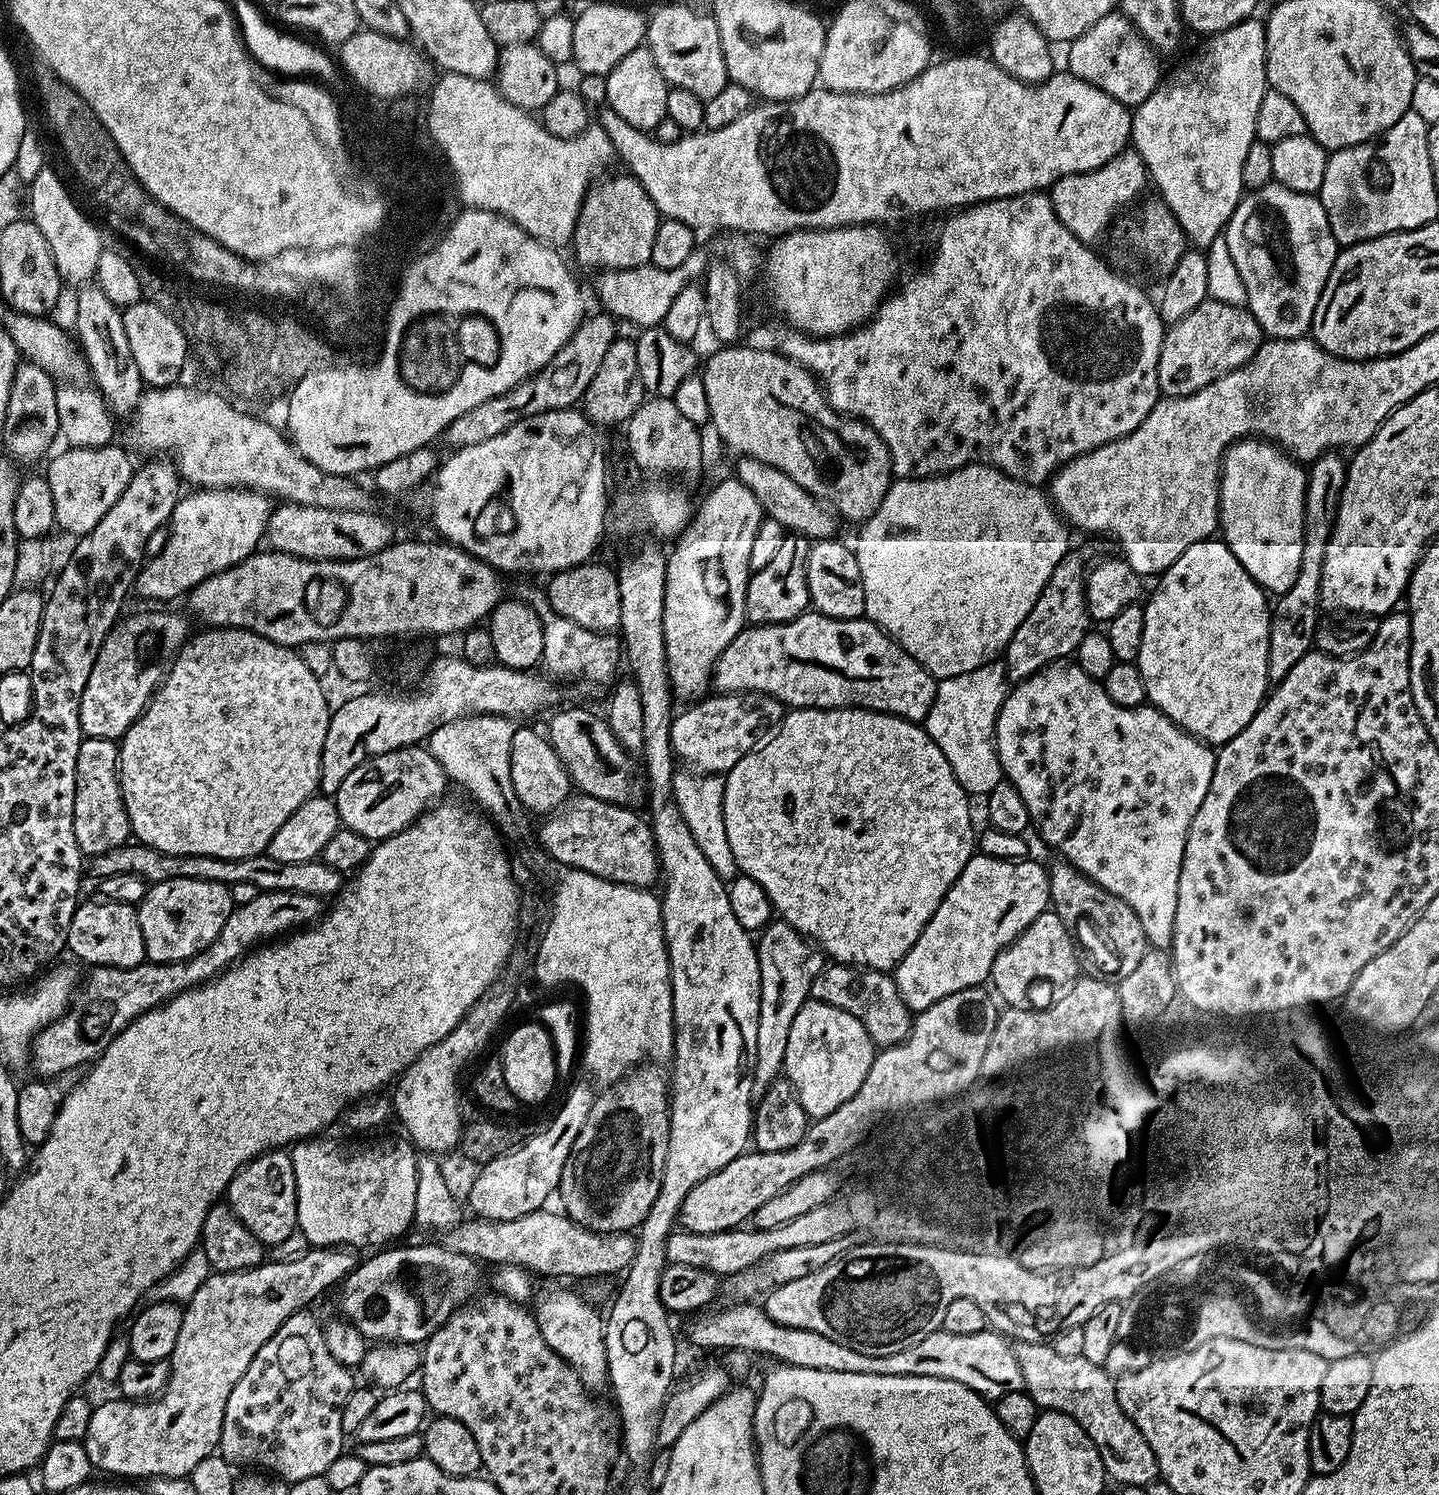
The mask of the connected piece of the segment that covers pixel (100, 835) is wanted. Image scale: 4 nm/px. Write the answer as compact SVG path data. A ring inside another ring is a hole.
M90 736L80 743L74 790L74 838L78 838L81 853L88 858L109 848L118 848L121 844L129 843L130 825L124 799L120 793L120 750L117 741Z

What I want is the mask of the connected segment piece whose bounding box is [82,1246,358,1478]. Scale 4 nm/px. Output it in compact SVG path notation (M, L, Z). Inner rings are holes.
M309 1247L308 1251L303 1252L298 1258L293 1260L273 1260L260 1264L256 1268L247 1268L246 1270L238 1270L237 1272L212 1272L198 1286L198 1290L194 1290L194 1298L190 1298L186 1302L184 1308L184 1317L182 1318L182 1330L178 1330L178 1346L174 1346L170 1363L172 1365L172 1373L168 1379L168 1385L164 1387L164 1391L160 1393L158 1399L141 1400L125 1400L123 1398L115 1398L116 1400L108 1400L105 1404L97 1403L92 1410L90 1418L90 1430L84 1435L82 1441L84 1449L90 1454L90 1462L93 1469L104 1472L113 1472L116 1478L132 1478L128 1476L144 1476L143 1478L151 1478L153 1476L188 1476L194 1470L194 1466L198 1466L198 1462L202 1462L202 1458L213 1455L217 1451L220 1443L220 1435L222 1434L222 1414L226 1414L226 1398L230 1398L230 1390L234 1390L234 1386L238 1382L238 1378L242 1378L242 1374L246 1374L246 1366L250 1366L250 1362L254 1362L254 1354L258 1354L258 1350L262 1350L262 1346L268 1341L273 1334L282 1326L282 1322L286 1322L286 1318L290 1318L294 1313L309 1307L311 1300L316 1300L323 1294L327 1288L334 1284L339 1285L347 1276L355 1270L358 1260L347 1247Z

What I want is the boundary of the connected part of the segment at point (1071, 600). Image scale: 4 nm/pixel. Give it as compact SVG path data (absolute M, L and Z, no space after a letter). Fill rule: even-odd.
M1076 550L1069 551L1062 562L1058 562L1054 574L1050 574L1050 582L1046 582L1042 594L1038 594L1038 602L1034 602L1034 610L1030 610L1030 614L1026 614L1026 622L1014 630L1014 638L1010 638L1008 647L1002 653L1009 681L1019 682L1030 678L1047 664L1075 653L1078 642L1082 642L1090 630L1088 603L1084 597L1085 575L1086 563Z

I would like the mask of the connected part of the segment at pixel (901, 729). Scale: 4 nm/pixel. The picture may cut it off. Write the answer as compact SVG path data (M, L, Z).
M797 708L785 715L783 724L776 729L771 738L763 741L750 754L746 754L742 758L742 762L738 762L729 770L723 779L725 784L724 816L726 835L729 838L730 848L733 851L739 871L743 875L752 878L754 882L761 884L762 890L768 895L769 902L772 904L775 915L779 919L786 921L791 928L798 930L801 934L807 936L809 940L819 945L825 957L831 958L837 964L855 964L857 968L877 968L880 972L888 972L895 969L896 965L902 962L902 958L906 958L910 946L914 946L914 942L918 942L918 938L922 934L924 927L930 922L934 910L938 910L942 898L952 889L954 882L962 874L962 870L974 855L972 812L968 809L968 801L970 801L969 794L964 791L958 778L955 777L951 770L950 762L946 760L946 756L942 754L942 750L927 735L925 729L919 723L904 720L901 716L894 716L886 712L870 712L866 708Z

